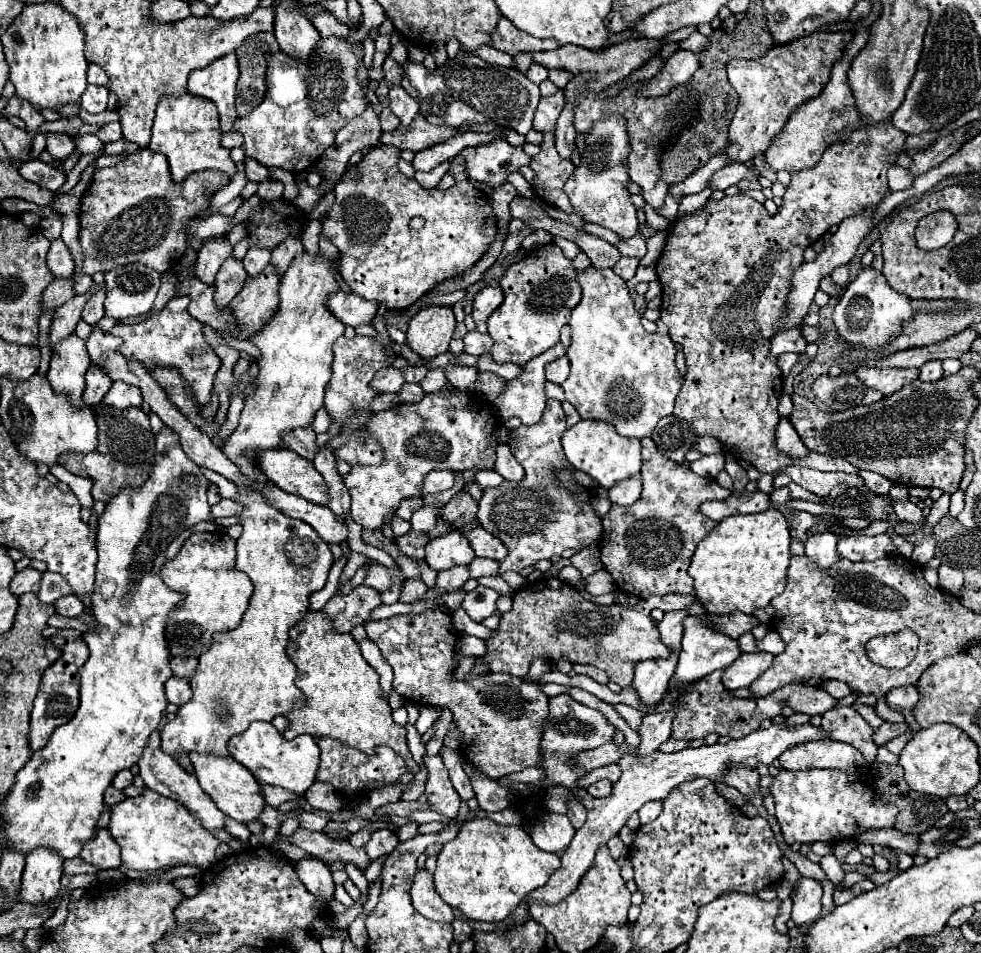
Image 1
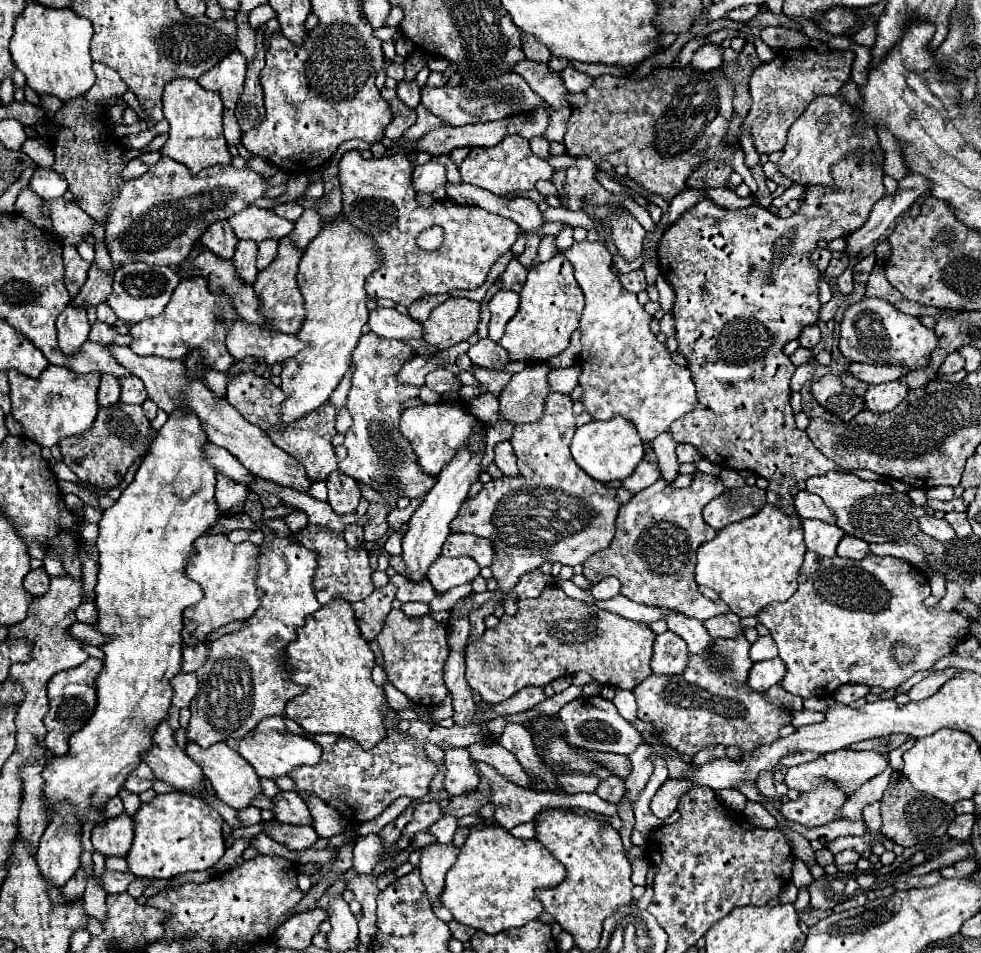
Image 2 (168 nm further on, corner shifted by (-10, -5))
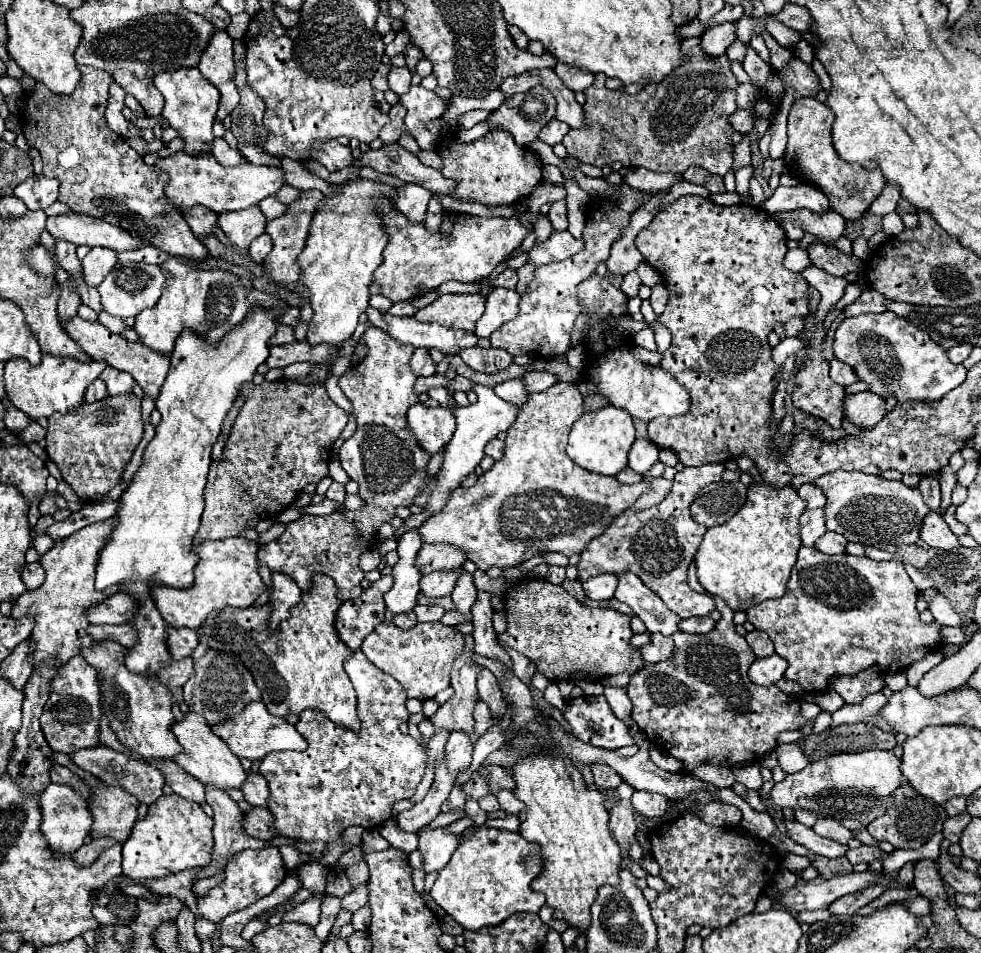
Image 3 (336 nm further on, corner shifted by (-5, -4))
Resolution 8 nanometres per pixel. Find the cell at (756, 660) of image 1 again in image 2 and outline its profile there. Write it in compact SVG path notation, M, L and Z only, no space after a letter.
M780 657L772 659L772 661L758 661L758 663L752 665L752 669L748 673L748 685L754 691L764 693L772 685L776 685L782 679L784 673L786 673L786 667L780 661Z

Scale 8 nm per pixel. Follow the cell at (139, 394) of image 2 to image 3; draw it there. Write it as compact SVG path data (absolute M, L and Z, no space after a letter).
M107 366L101 372L101 380L105 382L105 386L107 386L107 390L109 390L111 396L123 394L123 392L131 392L131 386L135 384L135 380L133 380L131 374L121 372L121 370L115 370L111 366Z

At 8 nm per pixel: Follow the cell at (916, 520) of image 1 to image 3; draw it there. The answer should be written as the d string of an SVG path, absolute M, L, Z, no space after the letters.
M931 512L921 528L921 540L925 540L929 546L933 548L941 548L947 552L959 550L959 538L949 530L949 526L945 524L943 516L939 512Z

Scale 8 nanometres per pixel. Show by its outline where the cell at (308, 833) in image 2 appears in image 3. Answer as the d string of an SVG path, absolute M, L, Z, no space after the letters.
M251 808L243 818L243 830L251 838L271 840L275 836L273 830L269 828L271 820L273 818L271 818L271 812L267 808Z

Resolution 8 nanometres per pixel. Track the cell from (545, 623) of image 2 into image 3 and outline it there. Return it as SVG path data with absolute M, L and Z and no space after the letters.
M525 580L515 588L505 592L505 614L507 614L507 632L499 636L505 646L515 648L517 652L525 654L529 660L535 662L537 670L545 674L549 680L601 680L611 674L621 672L637 672L643 668L641 654L629 648L629 638L633 636L629 626L629 616L613 610L613 608L587 608L579 604L563 586L555 586L547 580Z

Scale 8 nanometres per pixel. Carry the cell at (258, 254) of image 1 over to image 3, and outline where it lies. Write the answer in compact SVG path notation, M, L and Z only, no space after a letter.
M265 232L265 234L257 236L257 238L251 242L249 254L253 256L253 260L255 260L255 262L263 262L263 260L265 260L265 256L271 252L271 246L273 246L271 236Z

